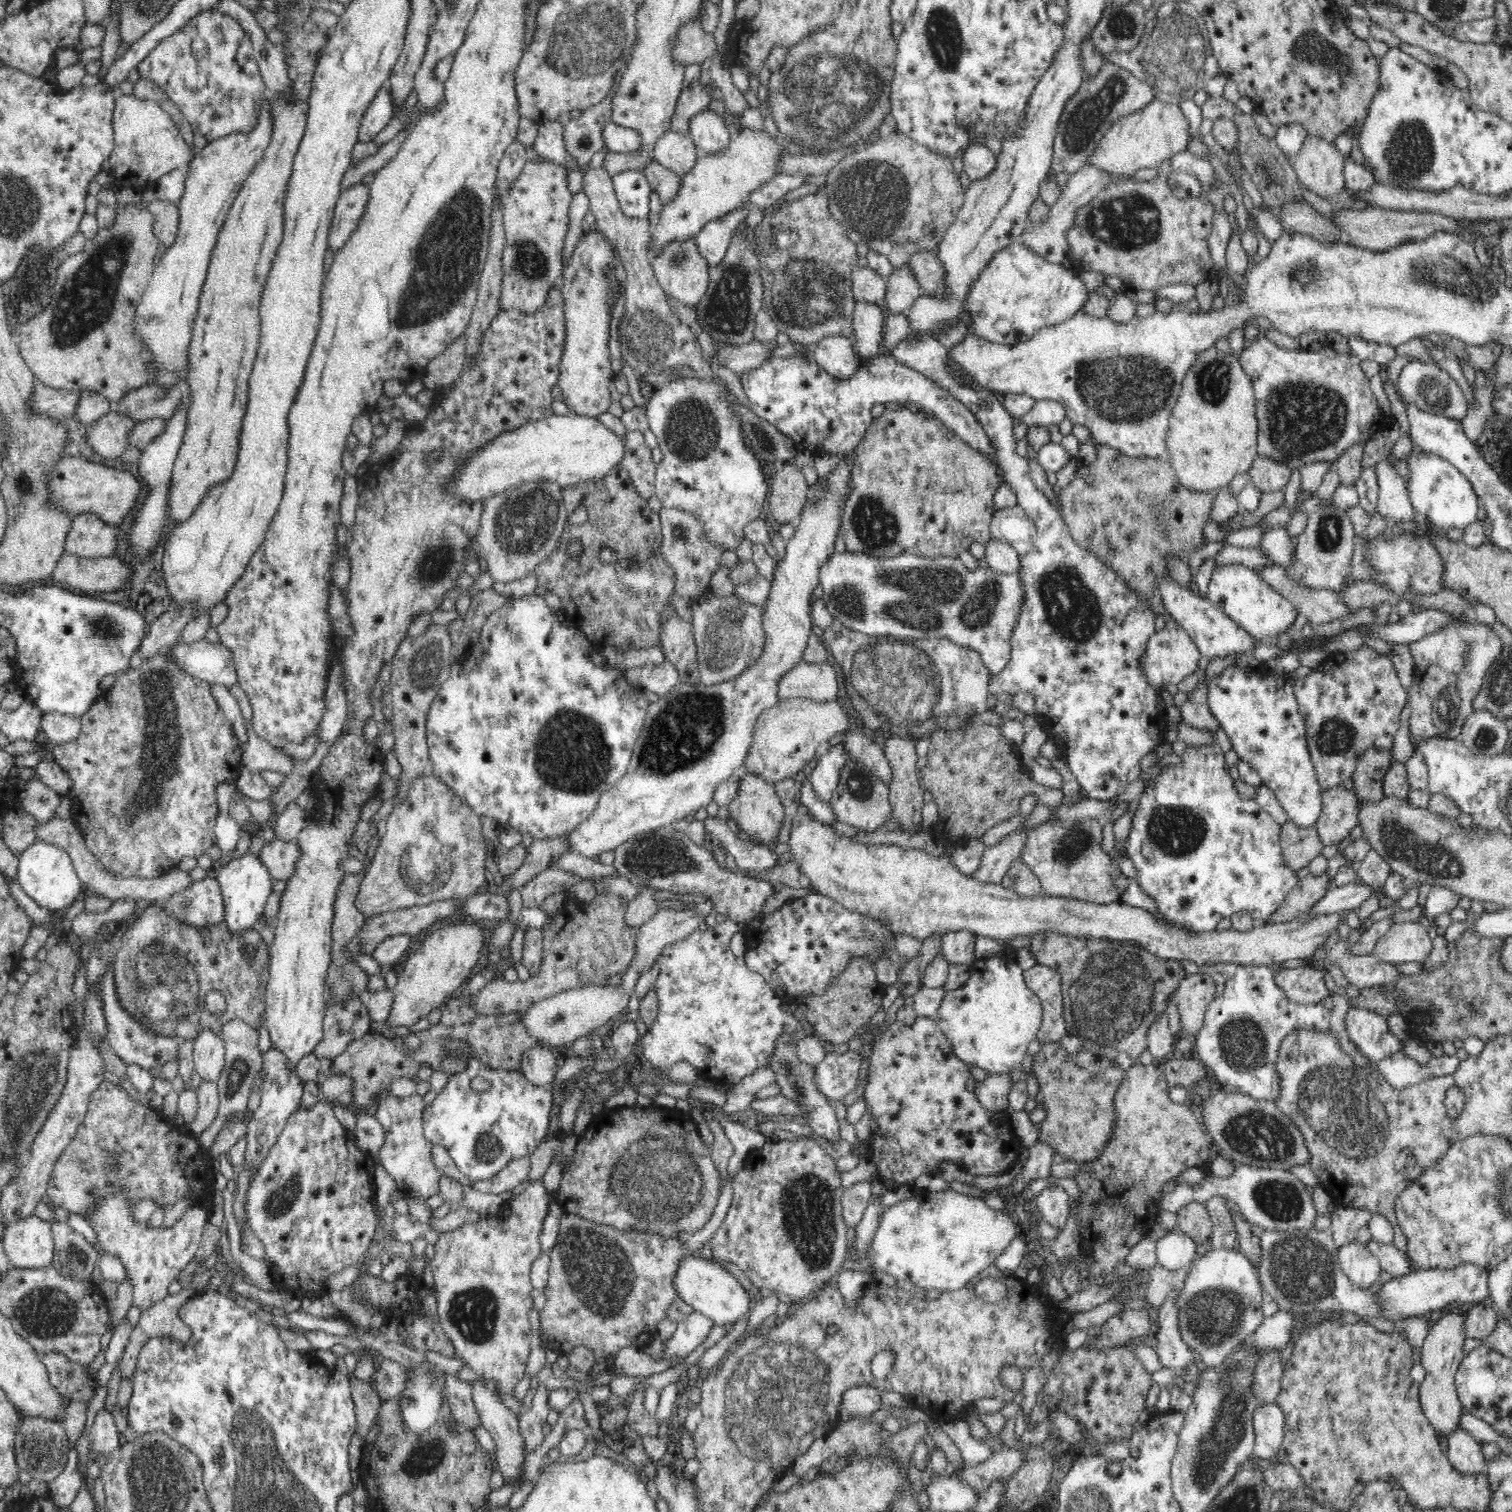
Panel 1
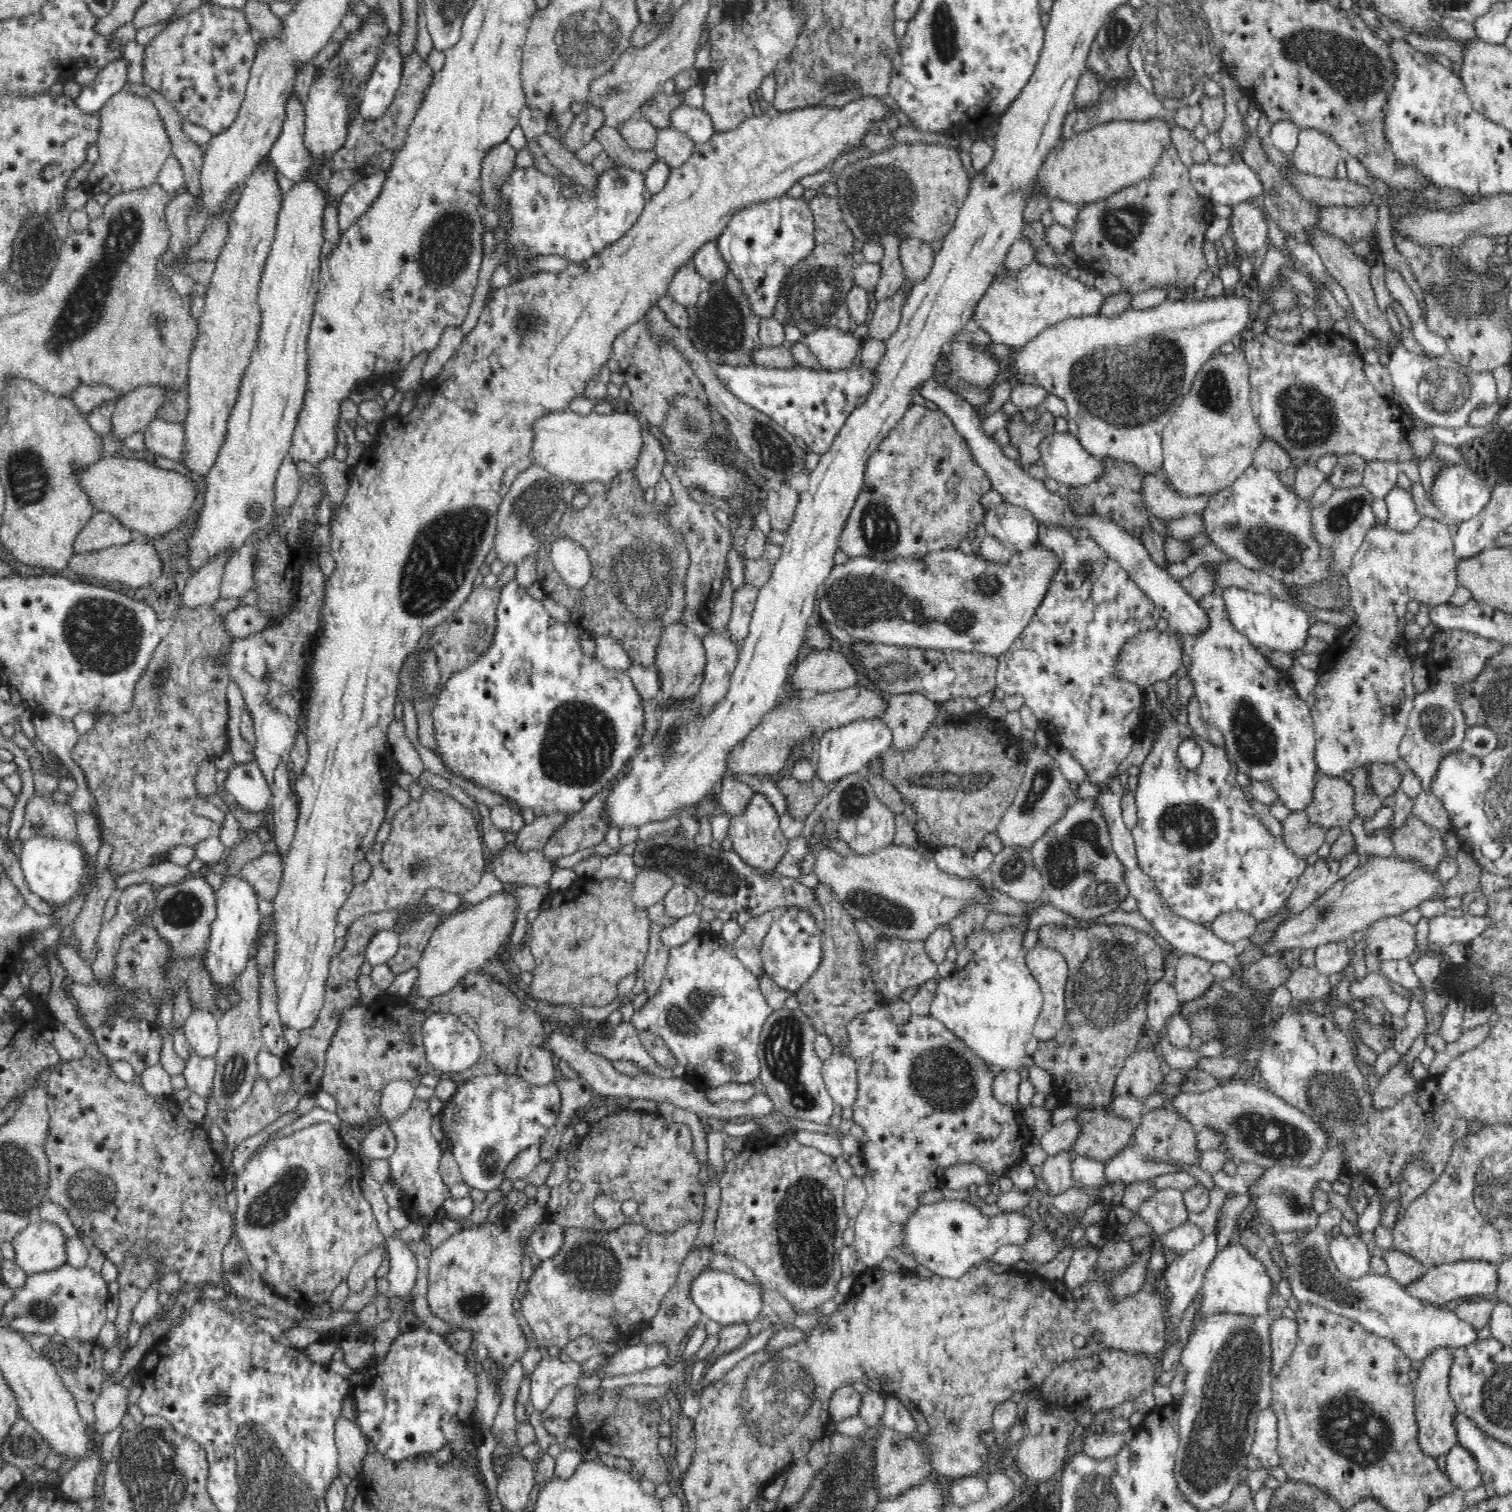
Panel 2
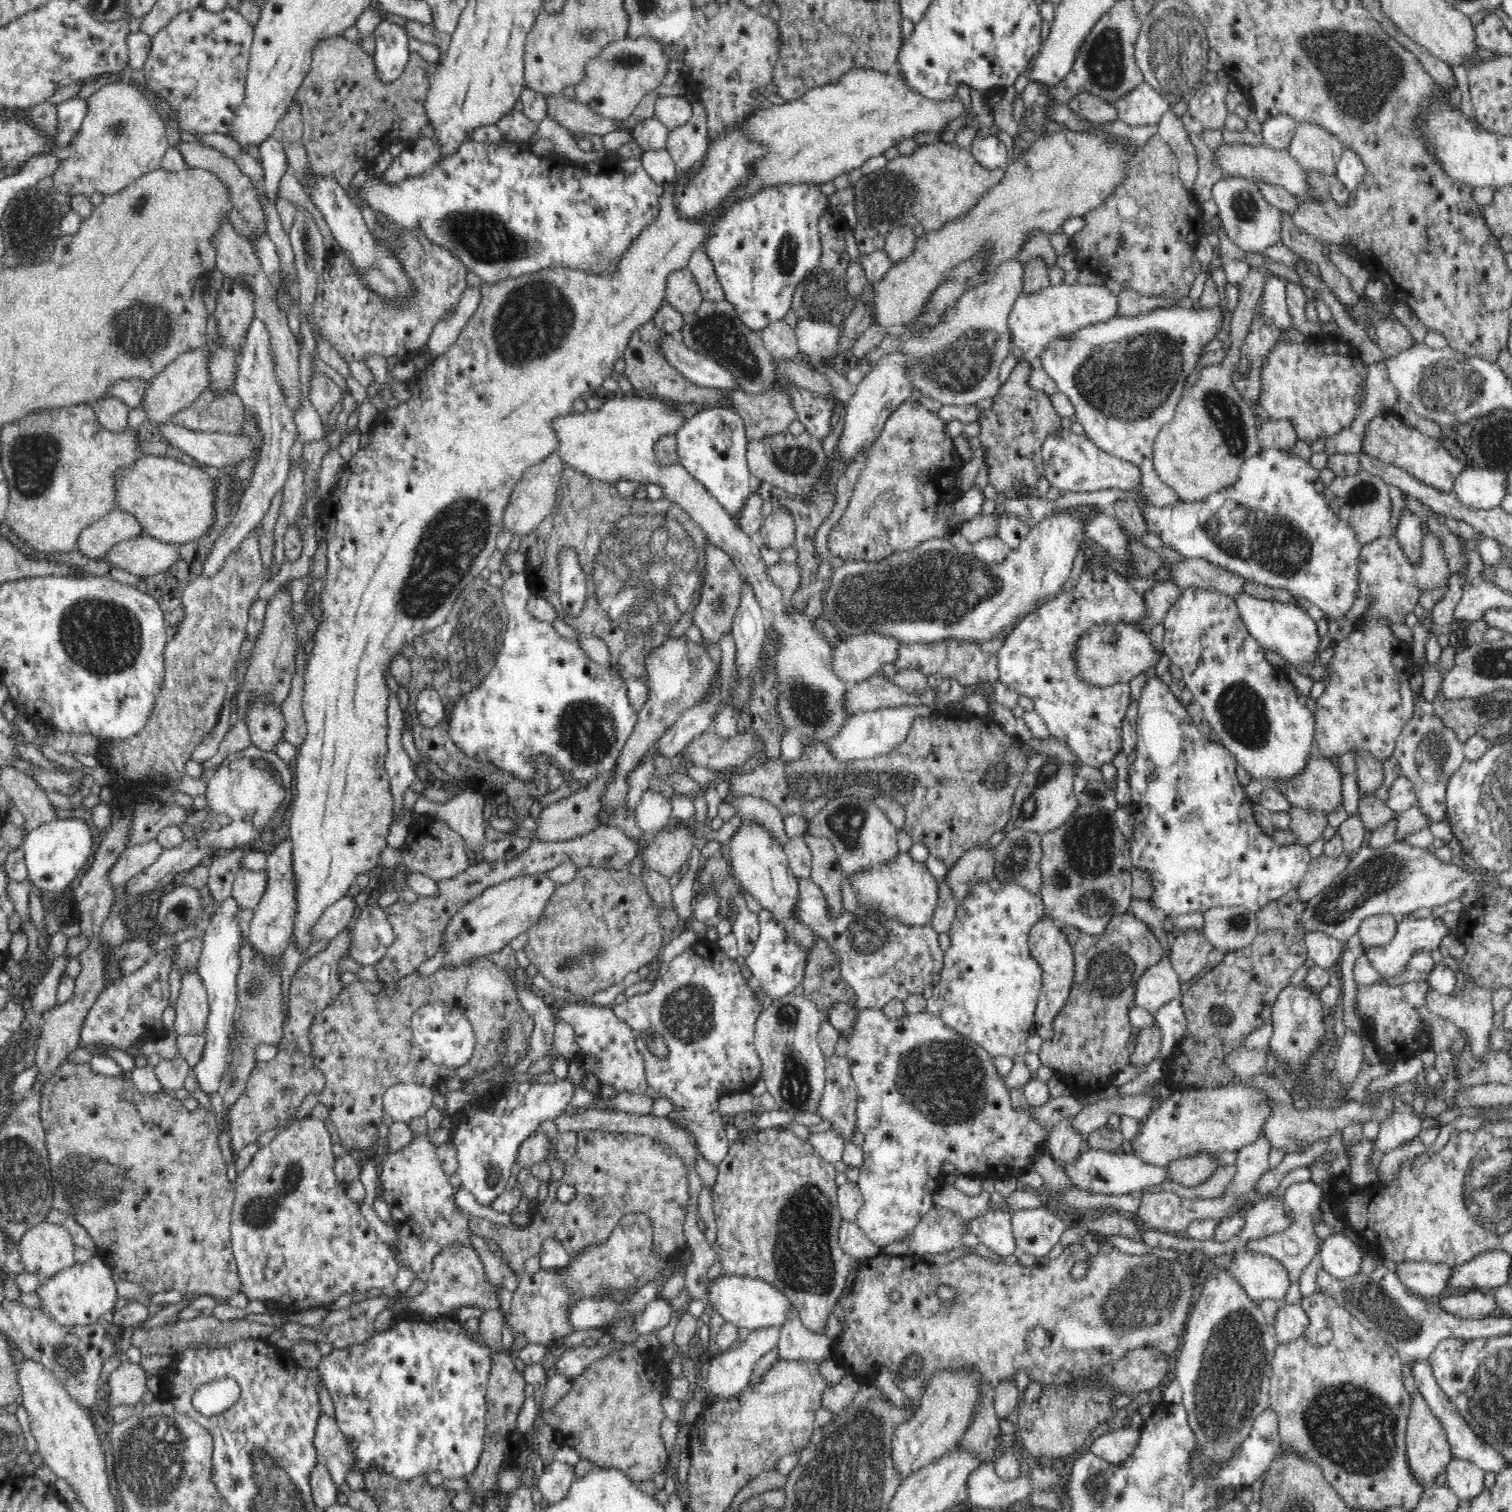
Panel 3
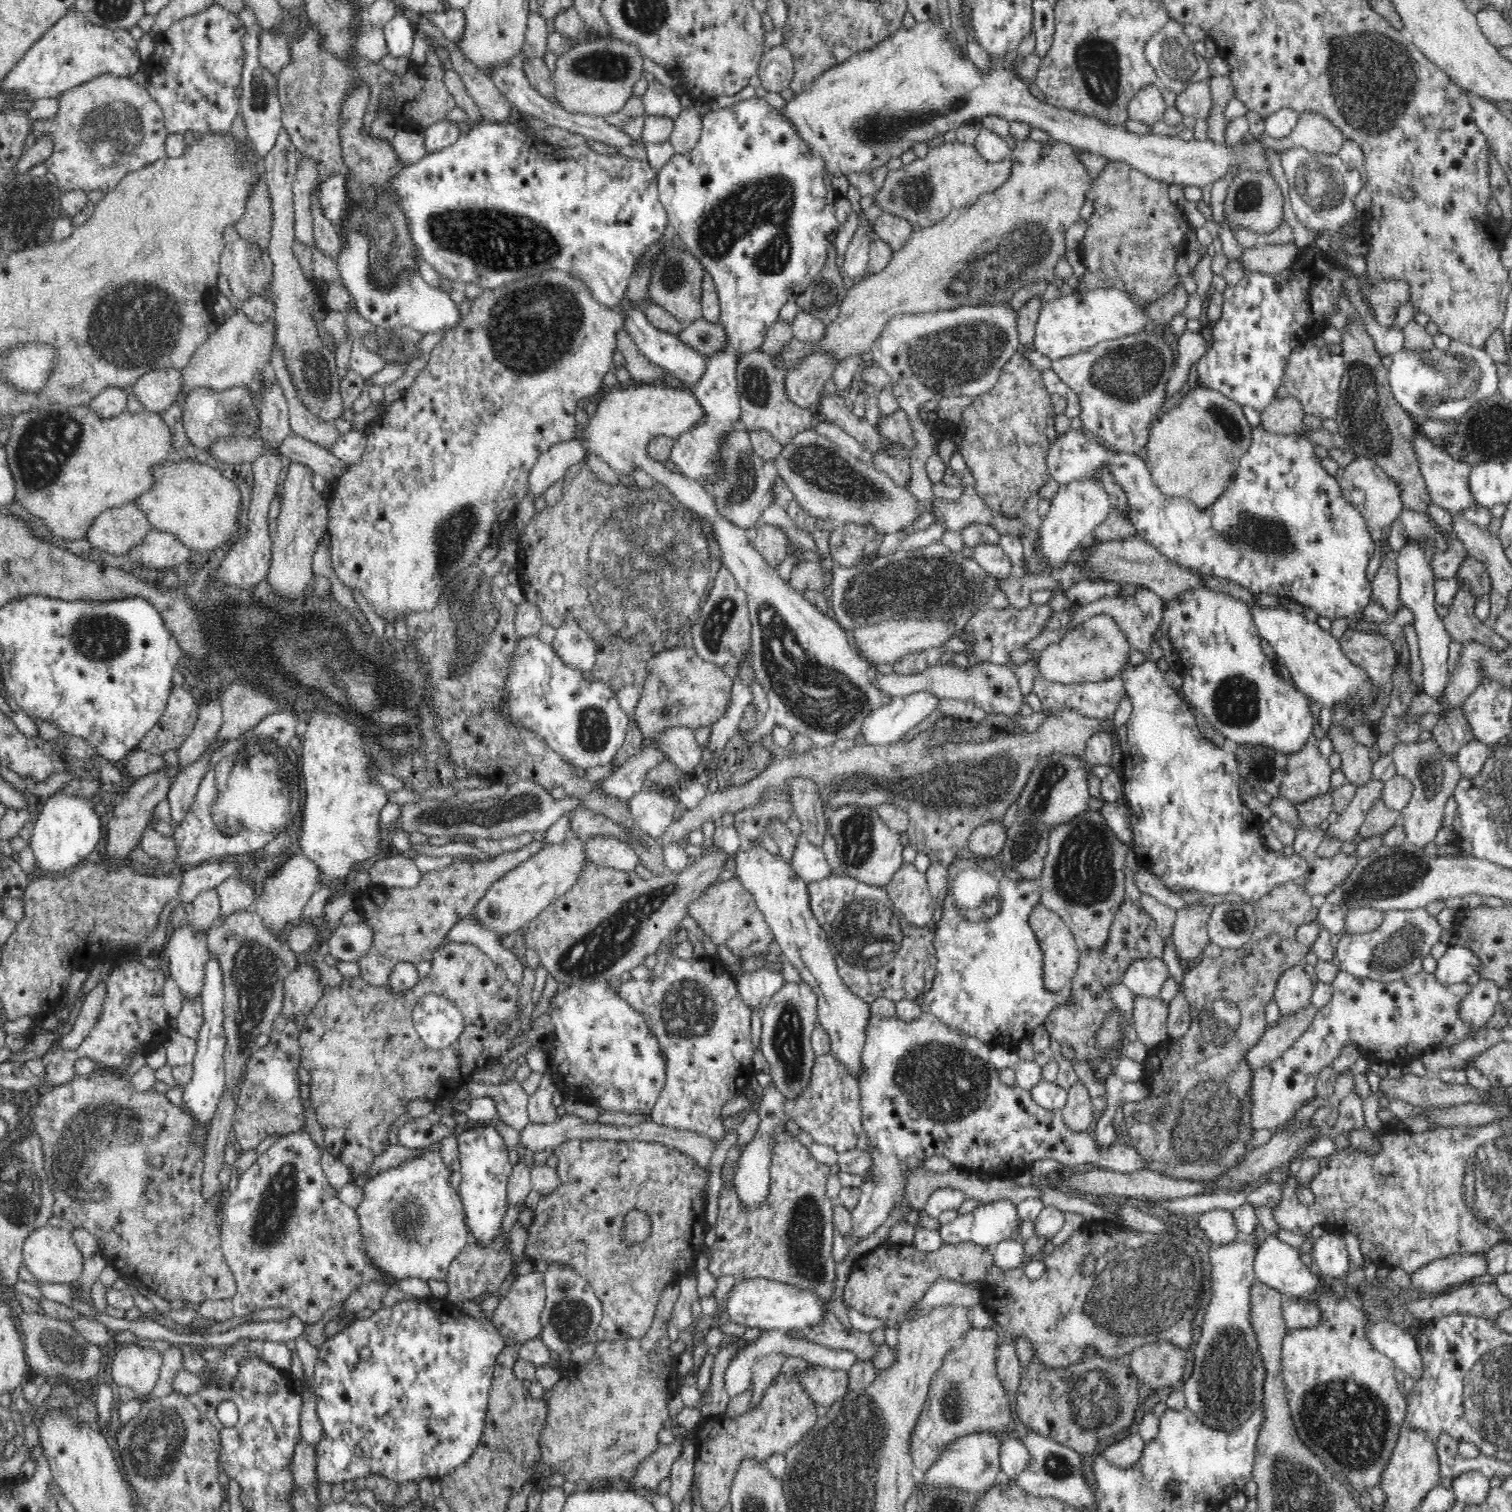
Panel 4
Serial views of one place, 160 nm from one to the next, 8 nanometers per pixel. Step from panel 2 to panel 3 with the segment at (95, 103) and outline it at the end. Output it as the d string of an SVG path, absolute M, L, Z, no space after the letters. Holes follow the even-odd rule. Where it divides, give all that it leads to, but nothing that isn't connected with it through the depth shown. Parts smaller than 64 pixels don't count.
M80 96L62 101L57 106L60 134L56 136L57 146L66 146L72 141L72 134L80 129L80 123L87 114L86 99Z

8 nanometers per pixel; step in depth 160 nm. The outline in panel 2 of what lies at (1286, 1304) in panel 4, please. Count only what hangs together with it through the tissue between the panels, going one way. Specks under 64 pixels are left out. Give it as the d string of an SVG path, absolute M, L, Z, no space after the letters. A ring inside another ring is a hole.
M1279 1317L1270 1321L1270 1346L1272 1349L1271 1376L1274 1378L1285 1365L1299 1341L1300 1330L1296 1321Z

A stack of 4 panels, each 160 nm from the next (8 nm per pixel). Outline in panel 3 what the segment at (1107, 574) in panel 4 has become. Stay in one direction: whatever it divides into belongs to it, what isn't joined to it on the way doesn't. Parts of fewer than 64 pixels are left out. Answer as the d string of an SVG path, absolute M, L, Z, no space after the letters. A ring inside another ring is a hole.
M1202 558L1184 559L1180 564L1173 564L1171 579L1182 588L1210 589L1231 597L1244 592L1247 583L1245 578Z

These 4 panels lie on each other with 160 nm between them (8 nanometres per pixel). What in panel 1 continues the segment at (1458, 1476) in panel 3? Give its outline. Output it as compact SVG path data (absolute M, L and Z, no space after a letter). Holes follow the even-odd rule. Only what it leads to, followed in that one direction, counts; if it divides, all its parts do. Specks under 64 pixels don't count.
M1461 1425L1455 1432L1447 1435L1448 1450L1446 1457L1453 1469L1466 1475L1482 1473L1485 1468L1485 1457L1482 1444L1478 1443Z

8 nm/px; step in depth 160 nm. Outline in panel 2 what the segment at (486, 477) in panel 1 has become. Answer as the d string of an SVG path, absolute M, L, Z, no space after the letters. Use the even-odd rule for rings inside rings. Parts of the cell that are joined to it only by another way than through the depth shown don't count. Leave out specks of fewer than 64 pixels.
M568 409L556 411L539 418L533 425L531 465L540 465L562 484L607 483L620 473L637 471L643 450L642 432L638 418L624 412L600 415L592 411L583 416Z

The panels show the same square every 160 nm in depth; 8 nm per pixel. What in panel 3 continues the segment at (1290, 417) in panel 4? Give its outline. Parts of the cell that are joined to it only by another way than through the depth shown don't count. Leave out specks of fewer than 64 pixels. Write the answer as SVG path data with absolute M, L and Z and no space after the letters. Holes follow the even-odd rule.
M1263 417L1258 429L1259 450L1271 447L1290 450L1297 442L1295 427L1290 419Z

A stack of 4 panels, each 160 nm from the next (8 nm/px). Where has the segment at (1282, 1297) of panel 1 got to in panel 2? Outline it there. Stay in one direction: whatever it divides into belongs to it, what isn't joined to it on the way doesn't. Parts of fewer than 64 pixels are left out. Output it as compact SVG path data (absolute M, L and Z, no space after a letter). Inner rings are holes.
M1322 1228L1305 1232L1303 1238L1291 1244L1276 1242L1280 1262L1280 1276L1299 1303L1310 1303L1338 1313L1360 1323L1368 1332L1393 1339L1400 1350L1411 1360L1424 1360L1440 1346L1453 1349L1476 1342L1480 1329L1472 1322L1458 1317L1445 1306L1423 1303L1404 1290L1389 1274L1368 1274L1362 1278L1350 1278L1340 1274L1329 1252L1329 1241Z

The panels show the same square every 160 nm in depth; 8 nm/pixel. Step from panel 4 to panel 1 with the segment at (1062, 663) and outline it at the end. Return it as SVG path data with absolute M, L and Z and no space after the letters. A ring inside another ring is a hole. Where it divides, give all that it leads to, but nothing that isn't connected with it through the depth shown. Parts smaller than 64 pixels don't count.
M1176 625L1155 632L1148 639L1148 644L1145 646L1145 655L1141 659L1141 670L1145 673L1149 683L1156 688L1173 689L1187 676L1199 672L1203 668L1204 662L1197 644L1192 640L1188 631Z

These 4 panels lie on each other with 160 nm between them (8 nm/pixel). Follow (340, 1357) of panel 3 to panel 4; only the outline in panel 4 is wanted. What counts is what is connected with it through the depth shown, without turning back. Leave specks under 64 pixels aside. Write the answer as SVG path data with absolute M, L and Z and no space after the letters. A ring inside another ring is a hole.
M419 1298L416 1300L401 1300L391 1307L378 1309L368 1320L355 1320L346 1330L339 1332L335 1337L327 1338L318 1349L318 1360L314 1366L313 1392L317 1398L316 1412L324 1428L324 1440L318 1444L317 1471L314 1476L321 1482L344 1483L355 1481L358 1478L385 1476L390 1482L406 1483L418 1482L424 1478L444 1478L464 1466L480 1444L484 1432L485 1418L488 1410L488 1400L493 1379L493 1370L496 1358L506 1346L504 1338L498 1332L495 1324L486 1319L475 1319L464 1316L462 1310L444 1299Z

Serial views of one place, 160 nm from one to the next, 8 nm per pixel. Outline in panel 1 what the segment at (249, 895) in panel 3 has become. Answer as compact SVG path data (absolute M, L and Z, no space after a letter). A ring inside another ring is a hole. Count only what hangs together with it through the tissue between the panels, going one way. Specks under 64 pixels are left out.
M276 836L266 842L259 853L271 877L275 880L284 880L295 870L297 859L301 857L301 846L297 844L297 839L286 840Z

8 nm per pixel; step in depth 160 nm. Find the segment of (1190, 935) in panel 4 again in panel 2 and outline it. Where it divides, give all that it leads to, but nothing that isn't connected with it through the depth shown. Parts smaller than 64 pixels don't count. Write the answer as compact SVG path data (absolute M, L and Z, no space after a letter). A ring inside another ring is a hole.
M1183 954L1177 962L1174 987L1181 1005L1196 1001L1213 986L1214 982L1217 982L1210 973L1212 965L1208 960Z

